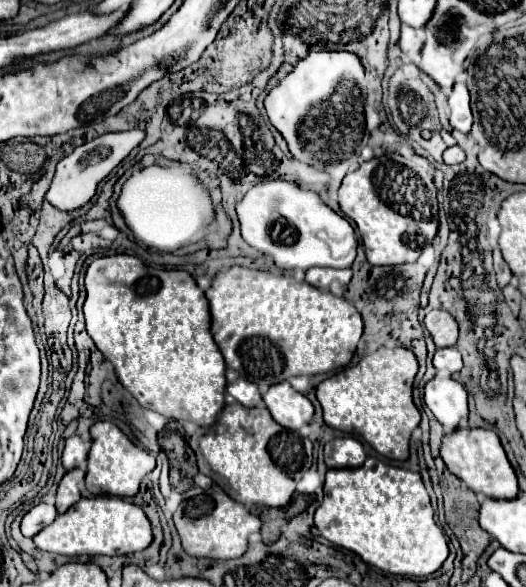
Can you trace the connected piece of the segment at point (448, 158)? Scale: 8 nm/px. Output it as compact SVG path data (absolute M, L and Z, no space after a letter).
M454 145L454 147L448 147L446 151L444 151L444 163L448 163L448 165L454 165L454 163L462 163L466 159L466 153L458 147L458 145Z

